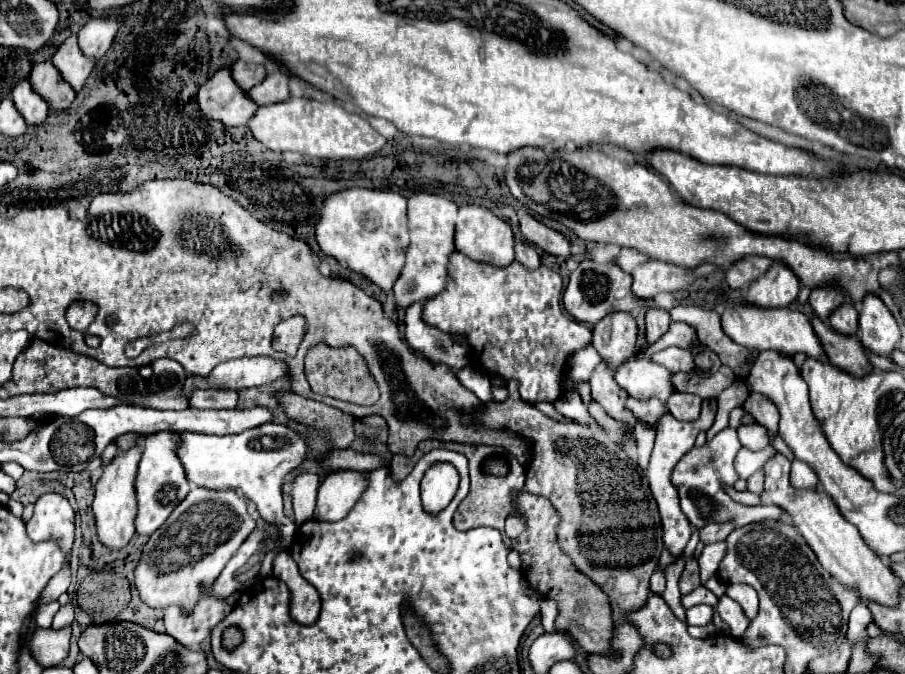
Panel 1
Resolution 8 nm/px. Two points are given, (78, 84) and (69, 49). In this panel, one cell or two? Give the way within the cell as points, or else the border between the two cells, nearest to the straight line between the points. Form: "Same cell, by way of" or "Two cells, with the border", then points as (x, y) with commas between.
Same cell, by way of (67, 66)

